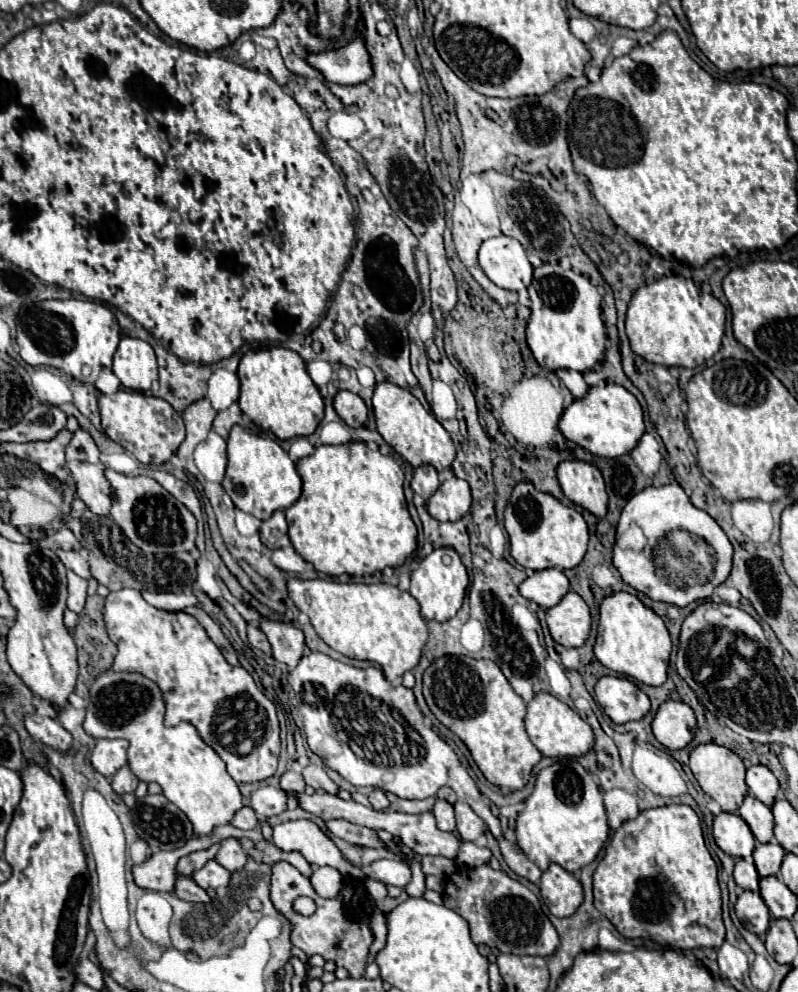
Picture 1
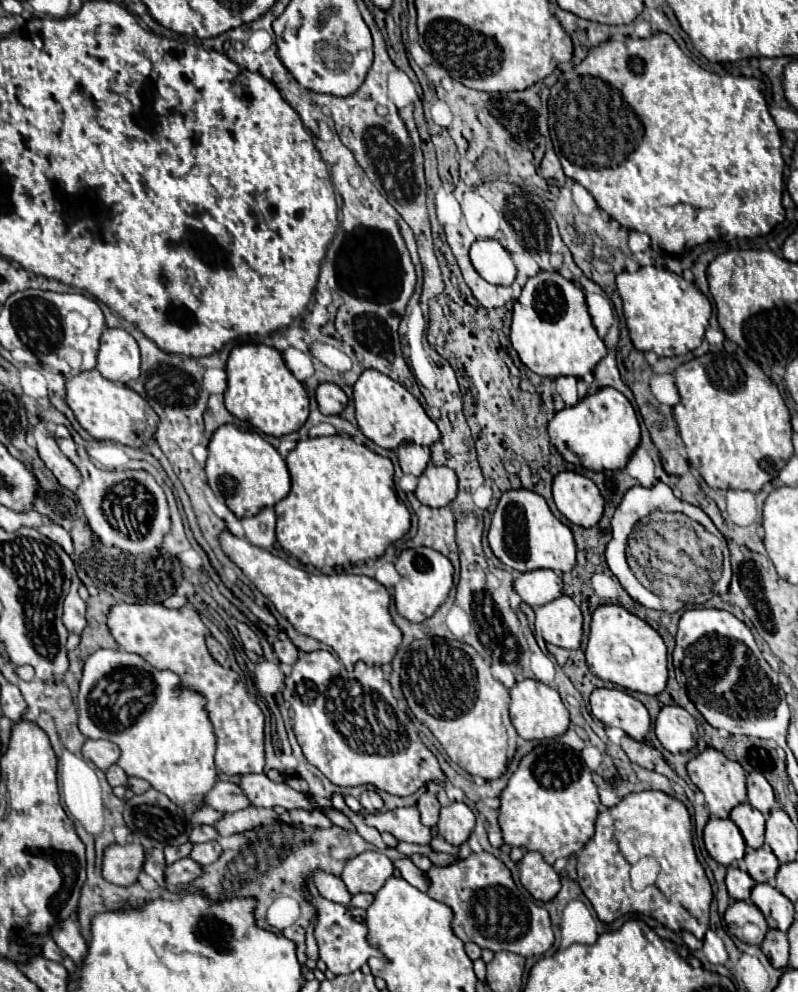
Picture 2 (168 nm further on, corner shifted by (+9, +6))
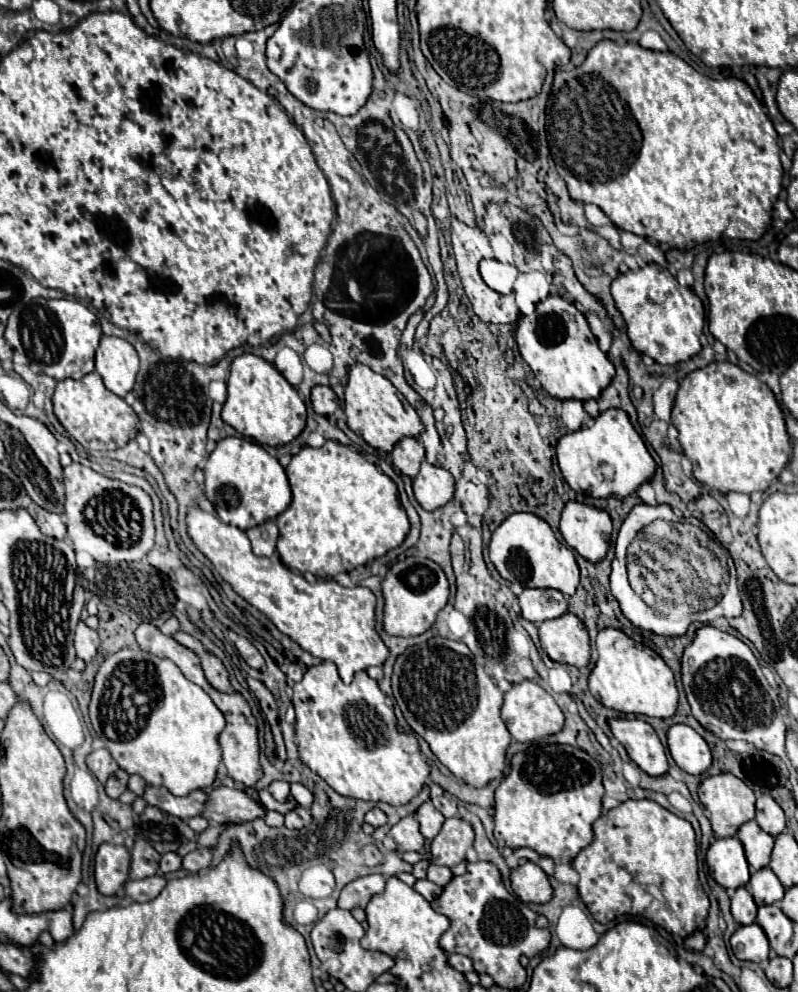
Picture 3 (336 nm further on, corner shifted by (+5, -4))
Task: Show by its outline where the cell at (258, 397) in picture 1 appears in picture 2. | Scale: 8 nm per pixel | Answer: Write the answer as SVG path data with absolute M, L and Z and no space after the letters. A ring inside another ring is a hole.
M263 343L237 345L229 353L227 377L231 379L225 391L225 407L237 419L249 423L256 431L265 435L281 437L299 431L309 417L309 397L301 381L287 369L283 355Z

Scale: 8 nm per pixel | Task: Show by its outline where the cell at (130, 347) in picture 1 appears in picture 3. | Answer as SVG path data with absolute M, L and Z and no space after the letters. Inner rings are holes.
M103 335L95 351L95 371L103 377L103 383L111 393L125 397L135 385L139 357L131 343Z

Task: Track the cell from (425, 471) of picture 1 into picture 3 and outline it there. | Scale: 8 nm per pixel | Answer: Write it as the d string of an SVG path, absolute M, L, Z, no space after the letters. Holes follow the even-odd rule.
M403 437L401 441L395 443L393 451L391 451L391 459L393 459L393 465L409 475L409 477L415 477L417 471L419 471L419 465L425 457L425 447L419 439L415 437Z

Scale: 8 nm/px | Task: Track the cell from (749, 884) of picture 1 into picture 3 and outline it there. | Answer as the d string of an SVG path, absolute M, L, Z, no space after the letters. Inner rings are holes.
M739 887L731 897L731 913L739 925L751 925L757 917L757 905L745 887Z

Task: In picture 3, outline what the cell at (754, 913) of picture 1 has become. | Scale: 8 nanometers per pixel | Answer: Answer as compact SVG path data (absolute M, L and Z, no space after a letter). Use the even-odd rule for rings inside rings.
M757 923L739 927L735 935L731 937L731 949L737 959L763 963L769 959L769 945L767 937L763 937L763 929L759 929Z

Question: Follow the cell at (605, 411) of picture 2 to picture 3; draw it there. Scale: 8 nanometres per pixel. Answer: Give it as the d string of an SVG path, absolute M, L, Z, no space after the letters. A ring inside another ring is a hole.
M607 409L591 427L563 435L557 443L557 459L567 485L575 493L597 499L623 499L633 495L639 485L653 479L657 467L627 413L621 409Z

